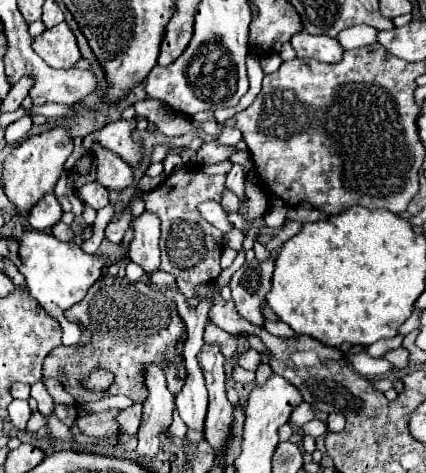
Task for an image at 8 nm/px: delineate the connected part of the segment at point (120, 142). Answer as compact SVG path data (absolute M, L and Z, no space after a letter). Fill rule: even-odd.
M120 119L116 123L108 123L100 131L92 131L84 137L84 155L92 155L94 143L98 143L102 149L114 151L122 157L130 167L140 167L144 161L144 149L142 145L132 140L132 131L136 127L134 119Z

